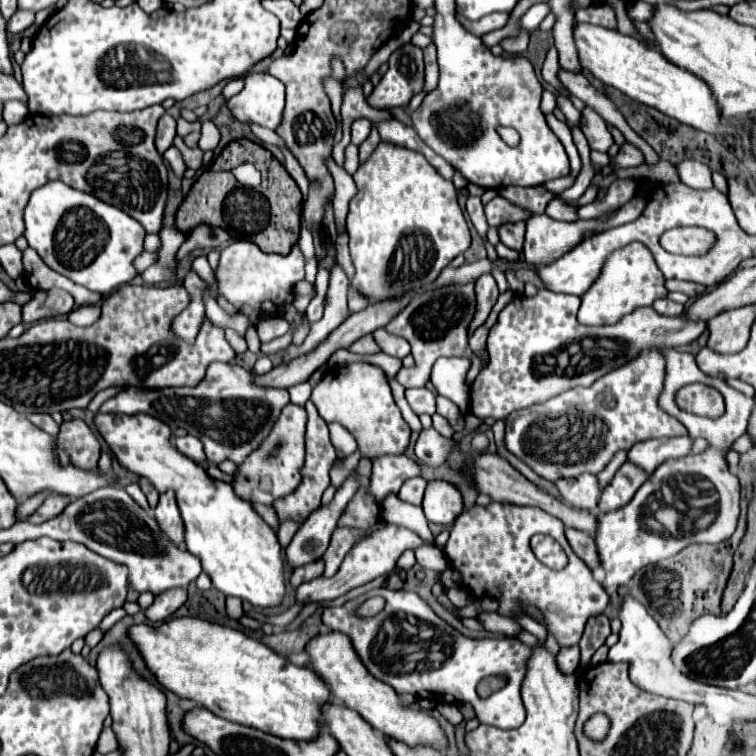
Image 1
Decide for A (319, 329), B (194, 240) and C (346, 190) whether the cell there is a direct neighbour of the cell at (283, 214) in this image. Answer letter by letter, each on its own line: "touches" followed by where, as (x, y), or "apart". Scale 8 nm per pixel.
A: apart
B: touches (211, 226)
C: apart

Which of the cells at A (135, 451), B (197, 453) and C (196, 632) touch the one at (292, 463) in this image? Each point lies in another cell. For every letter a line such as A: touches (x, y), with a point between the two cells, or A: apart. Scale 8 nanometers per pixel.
A: touches (238, 495)
B: apart
C: apart

